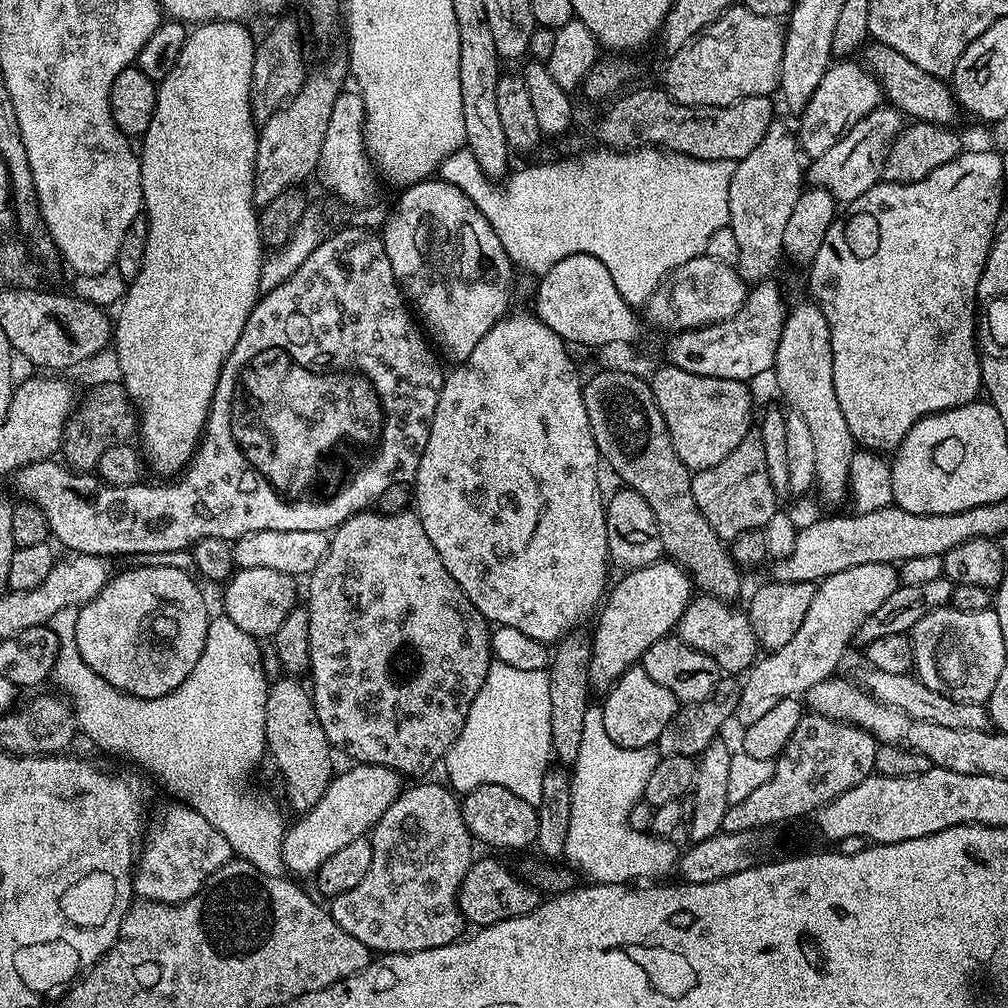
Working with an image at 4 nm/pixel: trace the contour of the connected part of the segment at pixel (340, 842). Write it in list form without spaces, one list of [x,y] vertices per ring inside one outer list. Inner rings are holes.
[[[353,763],[345,772],[337,771],[328,783],[326,794],[310,809],[299,817],[296,825],[289,827],[284,834],[282,858],[285,869],[293,877],[311,877],[320,869],[322,862],[330,854],[342,850],[349,842],[361,839],[390,810],[402,791],[402,777],[399,772],[377,764]]]

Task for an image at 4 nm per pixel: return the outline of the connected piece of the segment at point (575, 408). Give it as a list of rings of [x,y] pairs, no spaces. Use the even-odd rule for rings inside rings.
[[[515,312],[499,320],[488,331],[486,338],[482,338],[482,342],[474,346],[474,354],[470,354],[468,360],[455,365],[451,369],[453,372],[449,371],[445,375],[444,385],[438,394],[438,406],[434,406],[434,422],[430,422],[430,438],[422,454],[422,462],[418,462],[414,511],[422,522],[422,530],[426,530],[430,542],[434,542],[434,550],[438,550],[442,566],[450,570],[450,578],[454,578],[454,582],[462,586],[466,598],[474,602],[485,620],[496,626],[514,626],[514,630],[522,630],[522,634],[530,634],[530,638],[552,646],[573,631],[579,625],[576,624],[579,620],[586,619],[588,615],[591,617],[605,599],[606,589],[610,584],[610,557],[604,513],[606,496],[605,493],[600,493],[602,461],[594,442],[594,434],[590,430],[590,418],[586,414],[584,384],[571,354],[568,353],[569,345],[561,336],[554,334],[550,326],[543,324],[539,316]]]

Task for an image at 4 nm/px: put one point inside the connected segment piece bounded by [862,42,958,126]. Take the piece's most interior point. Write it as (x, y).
(907, 88)

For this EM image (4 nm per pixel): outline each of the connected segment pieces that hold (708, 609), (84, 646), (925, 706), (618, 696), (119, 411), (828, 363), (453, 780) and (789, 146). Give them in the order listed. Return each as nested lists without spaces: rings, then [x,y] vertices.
[[[703,594],[693,595],[674,632],[682,642],[686,642],[686,646],[694,646],[694,650],[702,650],[702,654],[714,658],[724,674],[747,673],[758,659],[756,635],[748,621],[747,611],[740,609],[739,612],[736,606],[726,600]]]
[[[154,562],[145,564],[148,564],[145,568],[130,568],[118,576],[113,575],[91,602],[79,605],[76,641],[82,662],[86,662],[94,674],[102,674],[110,686],[138,698],[156,700],[182,686],[190,670],[198,666],[202,646],[206,646],[210,611],[199,586],[185,569],[158,566]]]
[[[874,667],[867,669],[862,687],[880,704],[902,710],[911,720],[917,722],[934,722],[934,726],[946,726],[950,730],[989,731],[990,721],[985,705],[974,702],[954,702],[954,698],[946,698],[946,694],[938,694],[938,690],[930,690],[914,674],[886,674],[886,670]]]
[[[643,666],[626,670],[622,678],[618,678],[611,688],[607,689],[608,696],[602,701],[604,710],[604,725],[606,734],[618,742],[618,746],[627,748],[650,748],[655,745],[657,738],[666,730],[670,718],[674,718],[678,701],[670,690],[658,686],[650,674],[646,674]]]
[[[108,380],[105,384],[96,384],[82,396],[72,419],[64,427],[63,463],[77,472],[88,472],[99,465],[106,450],[110,450],[115,444],[131,441],[137,432],[138,413],[123,383],[116,381],[115,384]]]
[[[815,302],[807,303],[793,303],[788,309],[782,338],[778,338],[774,377],[785,402],[789,404],[787,407],[798,413],[810,429],[815,451],[815,491],[820,491],[826,503],[840,504],[849,495],[850,462],[858,445],[850,434],[850,426],[846,426],[842,406],[838,406],[838,394],[834,394],[834,358],[828,323]]]
[[[492,663],[486,674],[486,682],[482,682],[482,690],[478,690],[478,698],[470,706],[470,714],[466,714],[466,726],[462,726],[462,734],[450,746],[450,750],[442,761],[442,769],[448,775],[447,783],[451,785],[457,793],[473,792],[478,786],[504,786],[510,790],[510,794],[518,794],[526,802],[537,806],[543,805],[544,800],[544,775],[548,772],[548,760],[553,759],[552,739],[550,738],[550,682],[548,681],[547,671],[539,672],[538,670],[517,670],[515,666],[506,666],[505,664]]]
[[[773,122],[762,142],[758,142],[758,146],[754,146],[746,158],[738,161],[734,178],[730,178],[728,227],[738,242],[735,267],[749,285],[755,286],[769,279],[782,261],[782,234],[794,210],[794,202],[798,202],[802,191],[801,156],[793,129],[791,132],[786,125]]]

